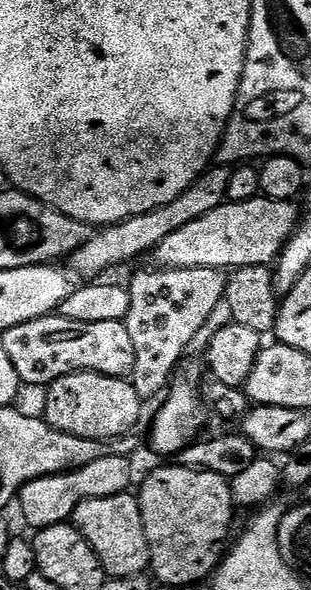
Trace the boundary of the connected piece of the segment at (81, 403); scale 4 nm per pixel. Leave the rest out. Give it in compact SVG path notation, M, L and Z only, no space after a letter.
M85 372L69 374L50 383L45 394L46 423L60 432L88 440L106 441L109 437L122 437L131 433L142 418L144 400L136 392L133 381L125 378Z

